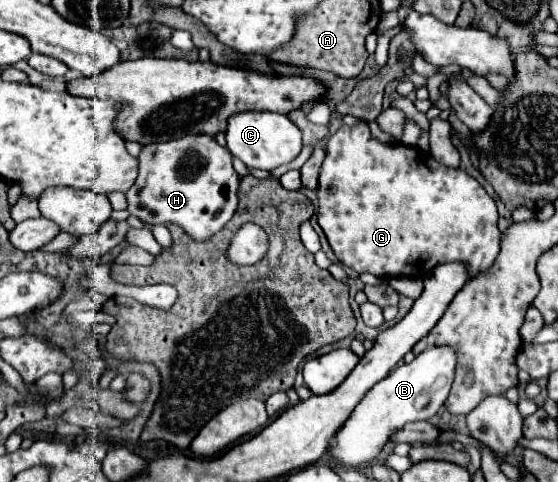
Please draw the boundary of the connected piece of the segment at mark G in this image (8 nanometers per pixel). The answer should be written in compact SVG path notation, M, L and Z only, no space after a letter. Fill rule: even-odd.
M359 123L355 127L349 127L349 125L343 125L335 135L329 137L327 141L327 157L323 161L323 167L321 167L321 175L319 175L319 189L317 189L317 195L319 195L319 211L317 211L317 221L319 221L319 227L323 229L335 257L351 267L353 271L357 273L371 273L375 277L385 277L385 279L391 279L391 277L401 277L401 275L407 275L407 277L425 277L427 273L431 273L433 267L441 265L441 263L447 263L447 261L465 261L469 263L469 277L477 277L479 273L487 271L495 257L499 255L499 237L501 237L501 231L497 229L497 207L495 207L495 201L487 195L487 191L471 177L467 175L463 169L453 169L453 167L447 167L439 161L435 161L429 153L417 149L417 147L409 147L409 145L383 145L381 141L373 139L367 123Z

